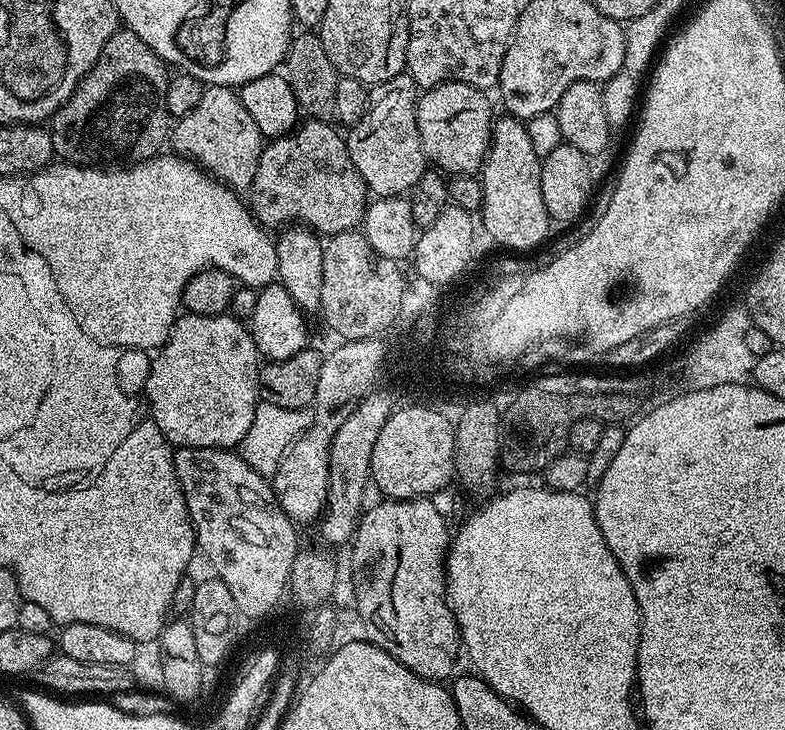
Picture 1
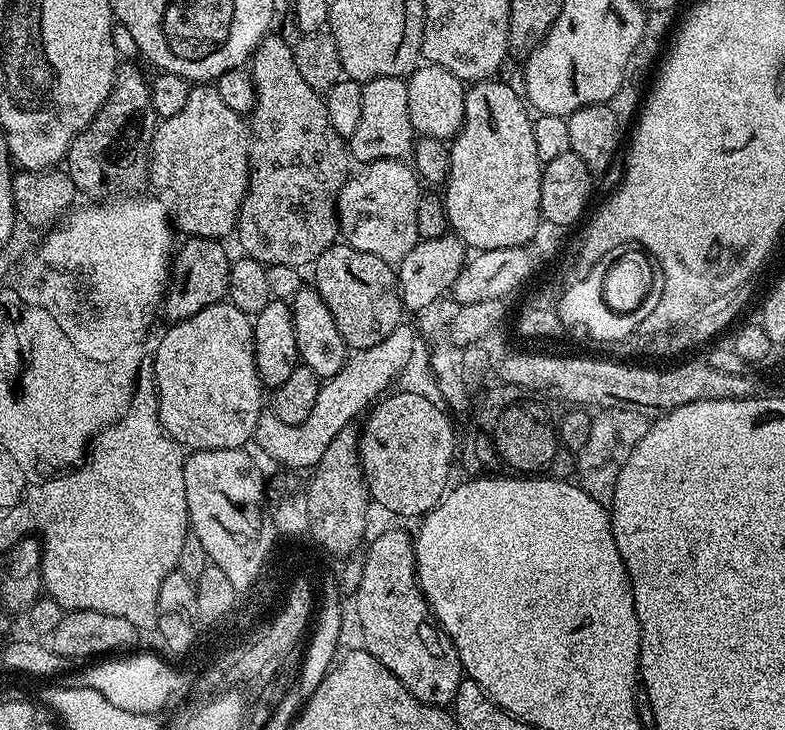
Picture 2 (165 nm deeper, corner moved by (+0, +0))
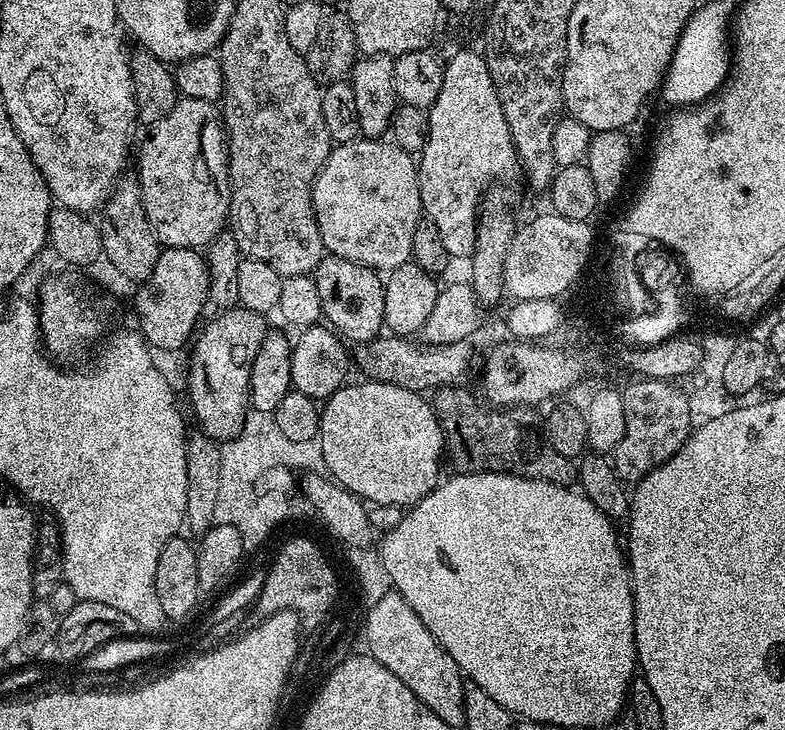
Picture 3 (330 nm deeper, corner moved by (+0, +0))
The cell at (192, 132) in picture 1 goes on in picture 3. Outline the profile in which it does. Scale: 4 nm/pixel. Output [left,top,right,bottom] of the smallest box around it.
[140,96,232,249]

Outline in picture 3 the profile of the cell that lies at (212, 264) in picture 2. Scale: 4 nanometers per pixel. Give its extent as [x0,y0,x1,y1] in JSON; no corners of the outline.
[134,248,208,352]

